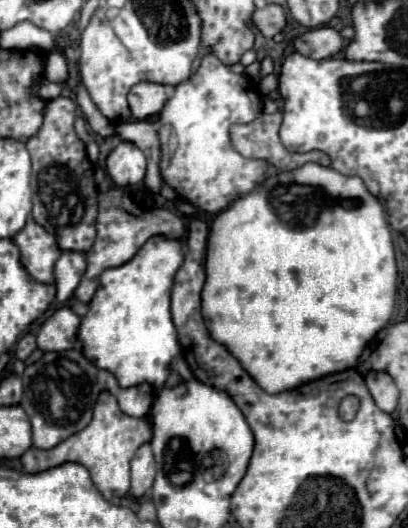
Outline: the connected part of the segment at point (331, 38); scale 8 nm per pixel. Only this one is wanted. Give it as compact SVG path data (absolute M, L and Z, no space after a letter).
M321 26L321 28L307 30L299 38L295 38L293 46L299 54L303 54L307 58L323 60L323 58L335 56L341 50L343 38L339 36L337 30L333 30L329 26Z

